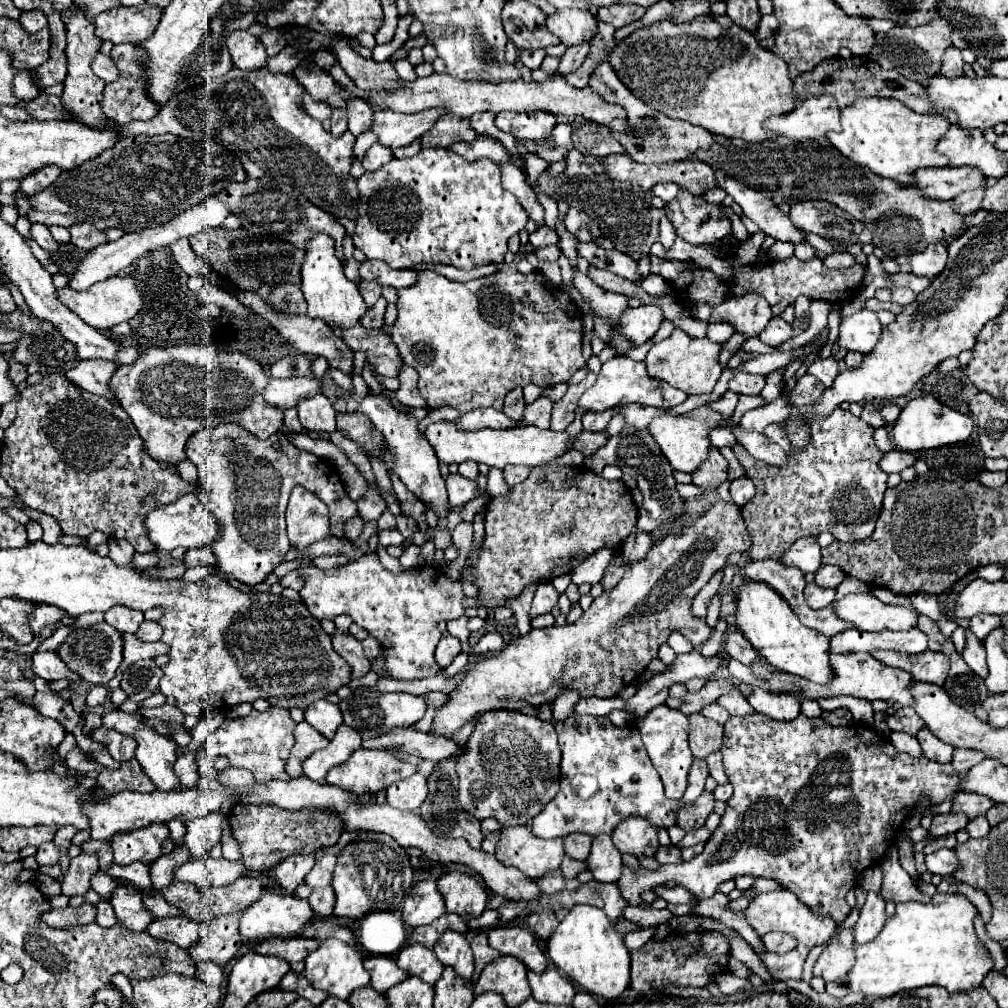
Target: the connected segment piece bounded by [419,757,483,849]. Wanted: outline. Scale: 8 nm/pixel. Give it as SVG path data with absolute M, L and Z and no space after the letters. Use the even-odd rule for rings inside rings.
M453 757L453 761L439 761L435 765L435 771L427 779L429 781L429 795L423 801L419 813L437 837L453 837L453 839L463 837L473 849L481 849L483 833L479 829L479 821L473 815L465 813L461 809L459 801L457 801L457 783L459 783L459 779L457 779L457 773L455 773L455 763L457 763L457 759Z

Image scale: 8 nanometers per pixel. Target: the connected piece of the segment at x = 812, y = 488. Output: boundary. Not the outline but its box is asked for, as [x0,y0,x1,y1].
[731,407,889,559]

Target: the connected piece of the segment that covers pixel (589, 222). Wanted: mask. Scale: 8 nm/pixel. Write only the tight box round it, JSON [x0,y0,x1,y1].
[565,207,603,241]

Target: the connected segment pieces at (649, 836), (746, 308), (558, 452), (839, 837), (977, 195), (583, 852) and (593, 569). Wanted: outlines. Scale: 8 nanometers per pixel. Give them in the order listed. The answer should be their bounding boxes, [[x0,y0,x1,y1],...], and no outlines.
[[611,817,659,857],[709,293,771,337],[425,421,571,469],[619,713,959,925],[954,189,985,216],[563,833,593,861],[571,549,613,585]]

